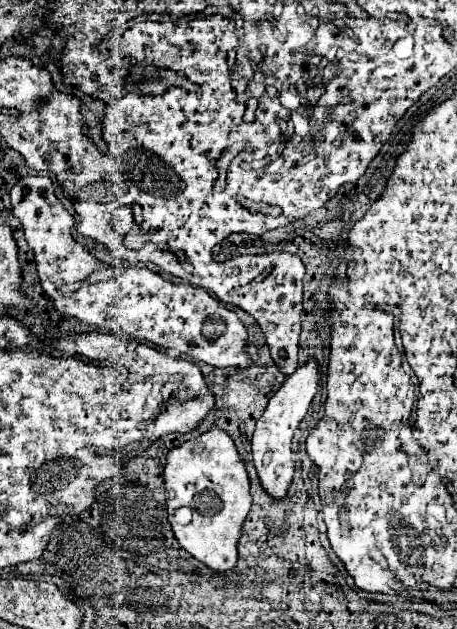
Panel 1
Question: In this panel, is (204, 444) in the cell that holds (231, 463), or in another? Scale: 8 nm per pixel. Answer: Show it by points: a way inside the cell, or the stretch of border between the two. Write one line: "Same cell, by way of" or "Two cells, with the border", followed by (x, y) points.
Same cell, by way of (217, 449)

